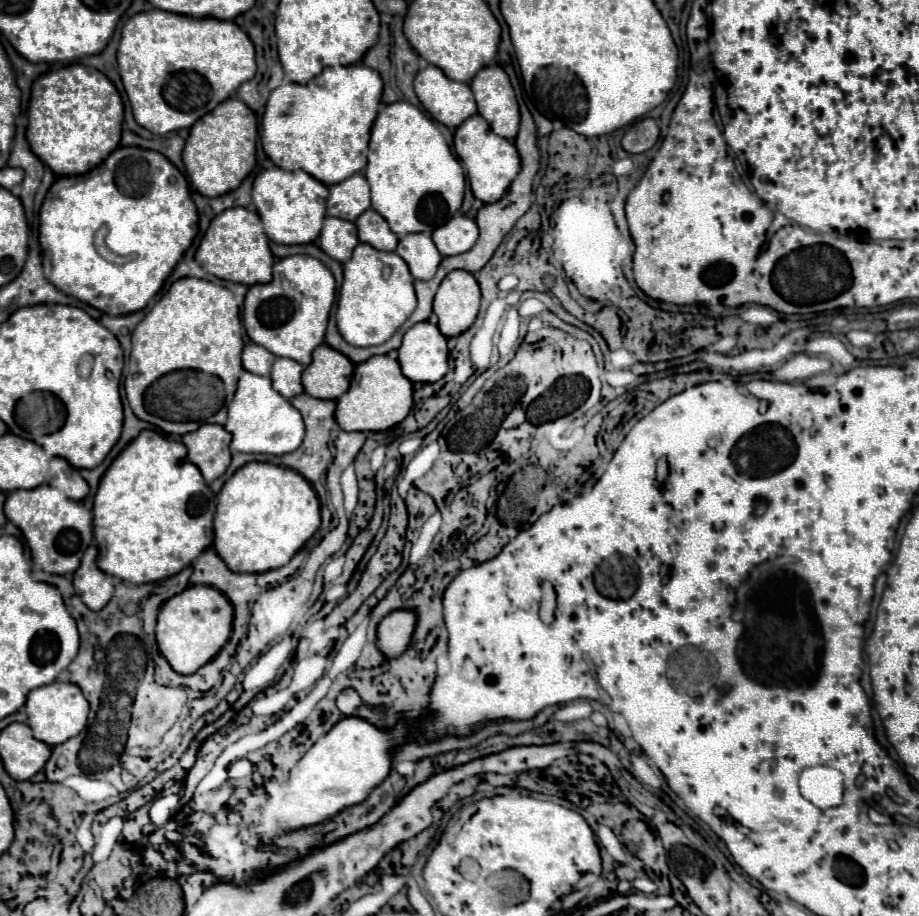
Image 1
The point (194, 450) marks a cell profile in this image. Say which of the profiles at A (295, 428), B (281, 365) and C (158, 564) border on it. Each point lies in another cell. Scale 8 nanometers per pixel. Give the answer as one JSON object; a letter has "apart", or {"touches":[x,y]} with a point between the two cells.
{"A":{"touches":[228,434]},"B":"apart","C":{"touches":[194,463]}}

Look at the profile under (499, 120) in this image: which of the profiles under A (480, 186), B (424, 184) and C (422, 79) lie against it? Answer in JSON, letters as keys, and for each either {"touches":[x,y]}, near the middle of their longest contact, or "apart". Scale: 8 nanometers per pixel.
{"A":{"touches":[492,129]},"B":"apart","C":{"touches":[473,97]}}

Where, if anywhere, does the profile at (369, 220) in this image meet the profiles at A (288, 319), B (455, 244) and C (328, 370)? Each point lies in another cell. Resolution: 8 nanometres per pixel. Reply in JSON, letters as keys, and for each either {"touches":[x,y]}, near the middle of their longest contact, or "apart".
{"A":"apart","B":"apart","C":"apart"}

